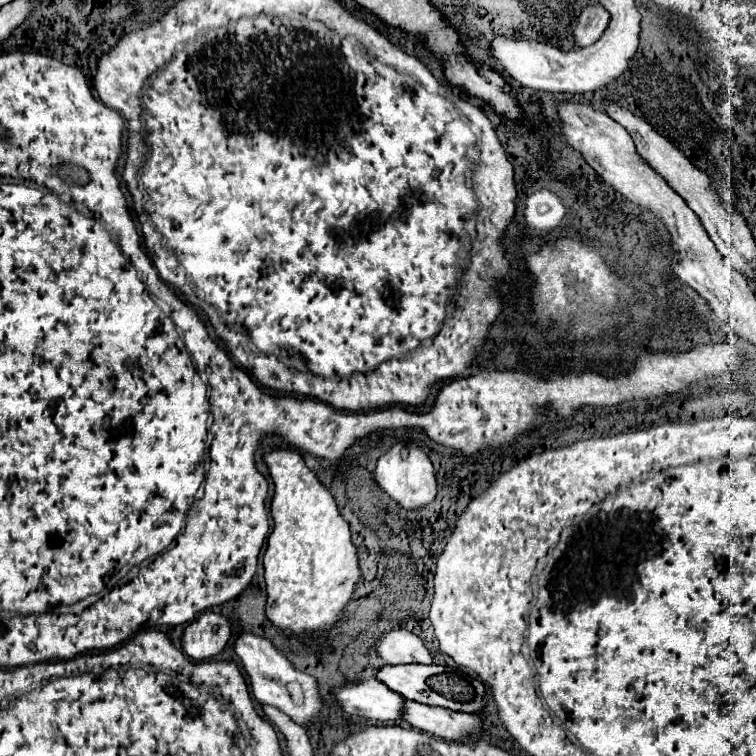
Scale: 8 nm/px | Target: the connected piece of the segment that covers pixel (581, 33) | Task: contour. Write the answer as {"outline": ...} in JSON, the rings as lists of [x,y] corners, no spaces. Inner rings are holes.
{"outline":[[[602,5],[584,7],[580,17],[578,17],[578,25],[574,29],[576,45],[578,47],[592,45],[596,39],[602,37],[602,33],[606,31],[608,23],[610,23],[610,13]]]}

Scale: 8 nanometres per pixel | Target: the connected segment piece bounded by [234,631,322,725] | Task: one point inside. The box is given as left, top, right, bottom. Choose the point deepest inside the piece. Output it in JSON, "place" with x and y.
{"place":[273,680]}

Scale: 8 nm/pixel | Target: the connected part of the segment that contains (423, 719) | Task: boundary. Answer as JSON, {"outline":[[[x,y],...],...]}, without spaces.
{"outline":[[[404,701],[404,711],[400,719],[414,729],[450,741],[462,741],[464,737],[480,731],[480,719],[476,715],[458,713],[444,707],[430,707],[416,701]]]}

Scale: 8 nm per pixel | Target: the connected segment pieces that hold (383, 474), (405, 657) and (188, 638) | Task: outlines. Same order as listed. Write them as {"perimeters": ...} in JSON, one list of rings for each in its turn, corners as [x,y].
{"perimeters":[[[[392,445],[376,463],[376,471],[374,477],[378,481],[378,485],[394,499],[398,501],[404,509],[418,509],[430,501],[434,501],[436,497],[436,477],[434,477],[434,469],[430,459],[426,457],[426,453],[414,445]]],[[[406,629],[388,631],[376,643],[376,653],[390,665],[402,665],[402,663],[430,665],[432,663],[432,657],[424,647],[422,639]]],[[[212,611],[194,619],[182,635],[182,651],[192,661],[200,663],[216,657],[230,639],[230,621]]]]}

